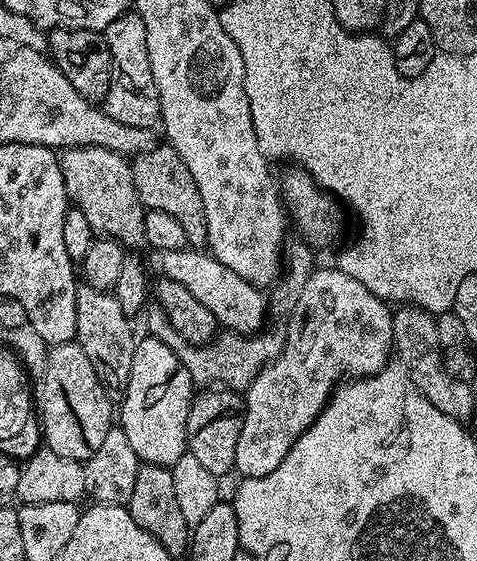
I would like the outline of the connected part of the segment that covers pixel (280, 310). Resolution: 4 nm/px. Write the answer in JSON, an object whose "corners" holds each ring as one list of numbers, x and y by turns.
{"corners":[[302,240,288,241,285,246,285,269,281,280,276,282,269,290,269,325,257,334,232,334,223,332,216,337,214,342,207,346,194,346,173,328,167,319,167,313,158,304,146,307,147,330,152,338,161,340,172,352,177,352,177,360,189,368,191,381,199,388,226,388,236,392,245,392,249,384,261,372,263,366,268,366,281,352,287,335,287,319,297,308,297,300,301,296,301,288,305,288,305,280,309,280,312,270,316,269,317,262,313,255,312,247]]}

